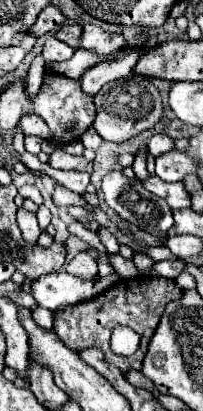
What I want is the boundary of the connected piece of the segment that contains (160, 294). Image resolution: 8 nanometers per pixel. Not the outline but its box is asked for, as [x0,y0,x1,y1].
[52,277,184,373]

